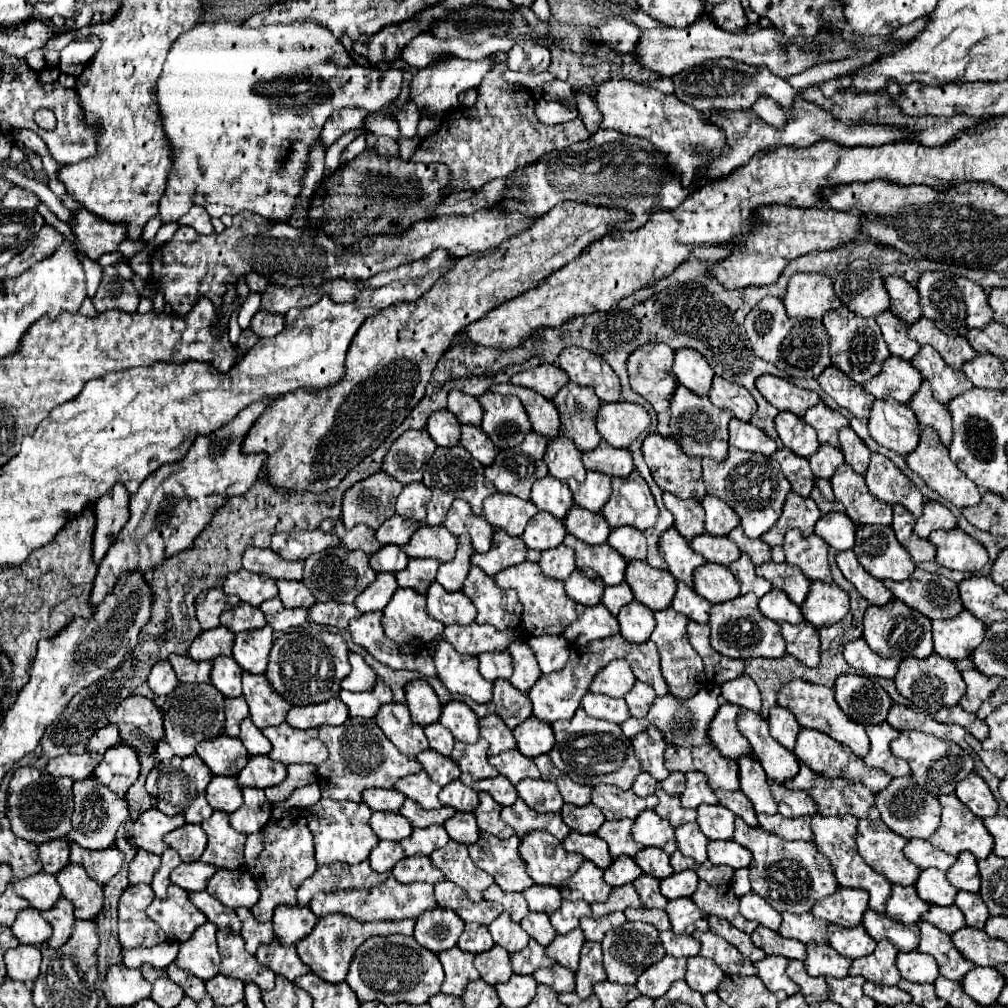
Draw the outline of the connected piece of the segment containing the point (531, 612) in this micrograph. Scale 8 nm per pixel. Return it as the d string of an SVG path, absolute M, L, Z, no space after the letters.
M522 562L510 566L494 576L494 582L500 588L514 588L518 592L518 600L522 602L522 626L528 634L542 636L542 634L562 634L570 622L576 618L576 602L570 600L564 592L564 582L546 578L538 564Z

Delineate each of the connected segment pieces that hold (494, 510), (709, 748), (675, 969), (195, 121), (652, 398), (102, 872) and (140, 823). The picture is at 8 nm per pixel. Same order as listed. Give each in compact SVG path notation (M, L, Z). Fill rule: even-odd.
M496 492L484 502L484 518L490 526L508 532L510 536L520 536L528 520L538 512L532 502L524 502L516 496L504 496Z
M708 742L700 748L668 746L664 752L664 766L670 772L702 772L708 778L712 790L738 790L738 764L720 756L720 752Z
M664 956L660 962L656 962L654 966L648 966L640 974L636 988L640 990L640 994L656 1000L668 992L674 980L684 978L684 974L686 974L686 958Z
M216 22L216 24L196 24L192 30L182 34L170 48L164 70L158 78L156 84L156 94L160 102L160 118L162 118L162 128L170 144L172 152L172 166L170 174L166 180L166 190L160 198L158 212L162 222L176 222L180 220L192 206L202 206L212 218L220 218L222 214L238 214L244 210L256 212L264 218L278 218L284 220L290 216L290 210L294 206L294 198L300 194L300 180L308 162L308 146L316 142L320 136L320 130L328 116L334 110L356 106L356 108L366 108L368 112L378 112L382 110L388 102L392 102L398 94L403 83L403 70L397 70L388 66L385 71L379 71L378 66L362 66L356 64L352 54L345 49L339 39L334 38L326 28L314 24L314 22L296 22L296 24L274 24L274 26L262 26L258 30L244 28L242 24L230 24L230 22Z
M648 344L638 350L634 350L628 358L628 376L630 376L630 386L634 392L644 396L654 412L658 414L658 434L664 438L670 436L668 420L670 420L670 398L678 386L676 376L672 372L672 360L674 360L674 350L668 344Z
M70 844L70 846L72 846L70 862L82 864L90 874L90 878L94 878L94 882L98 882L100 886L104 886L110 878L114 878L114 874L118 874L118 870L124 864L124 854L118 848L86 850L78 844Z
M150 808L138 816L136 822L128 822L126 838L134 848L148 850L152 854L162 854L166 850L164 834L186 824L182 816L166 816L158 808Z

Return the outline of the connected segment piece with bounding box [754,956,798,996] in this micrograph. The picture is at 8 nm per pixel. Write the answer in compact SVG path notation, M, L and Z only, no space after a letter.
M766 956L764 960L754 964L758 968L758 976L760 980L766 984L766 988L770 992L778 992L784 990L788 996L794 996L798 992L798 984L794 984L788 976L786 976L786 966L788 960L782 956Z

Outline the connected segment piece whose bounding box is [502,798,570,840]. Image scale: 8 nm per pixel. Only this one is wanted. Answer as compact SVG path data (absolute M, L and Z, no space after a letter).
M518 798L512 806L502 808L502 820L516 830L518 838L524 838L526 834L534 830L544 830L558 838L564 840L570 832L570 828L562 822L560 814L538 814L530 810L522 798Z

